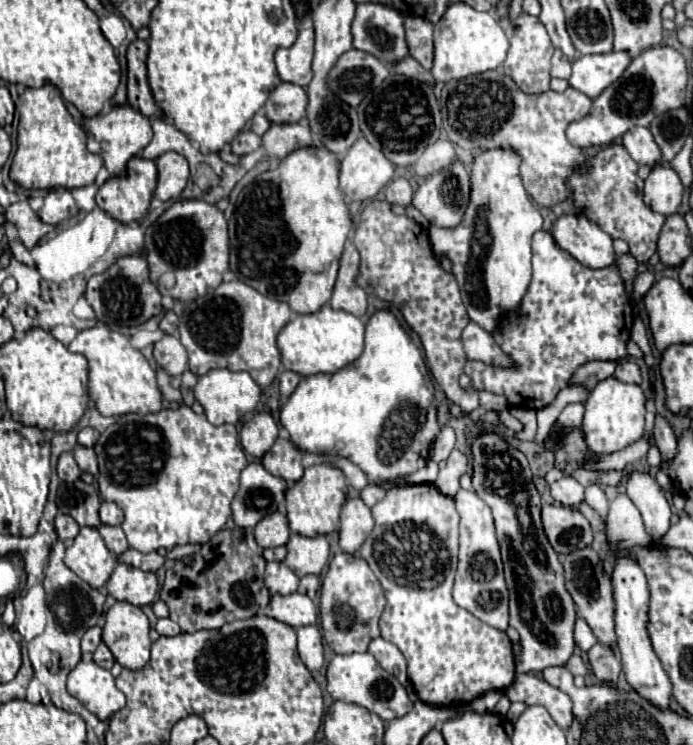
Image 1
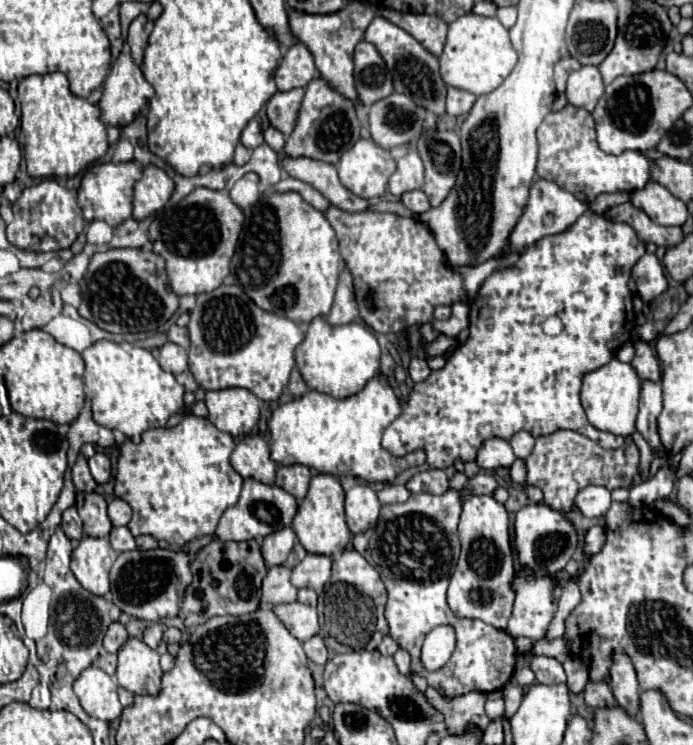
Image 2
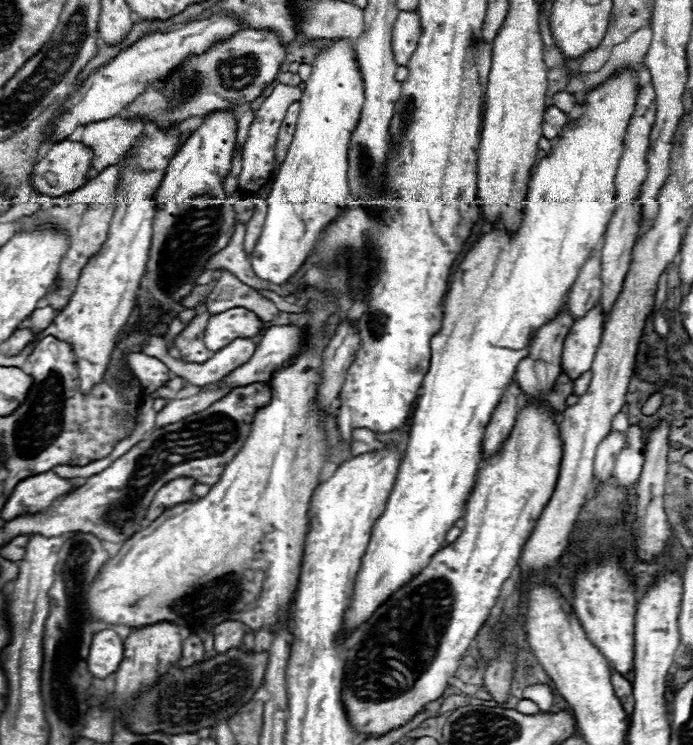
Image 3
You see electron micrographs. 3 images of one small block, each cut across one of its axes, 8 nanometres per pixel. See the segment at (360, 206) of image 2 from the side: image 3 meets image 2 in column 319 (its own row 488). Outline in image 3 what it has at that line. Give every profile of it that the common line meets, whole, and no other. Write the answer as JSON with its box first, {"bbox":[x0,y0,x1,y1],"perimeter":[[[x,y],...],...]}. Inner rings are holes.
{"bbox":[146,478,196,520],"perimeter":[[[176,478],[172,482],[164,484],[156,492],[156,498],[150,502],[148,512],[146,512],[146,520],[156,520],[166,508],[172,508],[176,504],[192,500],[194,498],[194,494],[192,494],[194,482],[196,480],[192,480],[192,478]]]}

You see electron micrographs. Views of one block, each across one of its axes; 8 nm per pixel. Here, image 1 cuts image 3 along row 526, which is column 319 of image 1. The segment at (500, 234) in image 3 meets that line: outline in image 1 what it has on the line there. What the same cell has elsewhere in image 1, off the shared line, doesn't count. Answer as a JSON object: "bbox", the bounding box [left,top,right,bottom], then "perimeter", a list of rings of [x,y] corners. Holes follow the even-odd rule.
{"bbox":[280,310,442,486],"perimeter":[[[376,310],[366,322],[364,352],[340,372],[302,378],[288,402],[280,408],[280,422],[300,450],[344,456],[364,470],[368,480],[378,486],[384,482],[404,484],[404,478],[418,470],[422,448],[430,446],[442,428],[438,424],[433,393],[433,382],[420,348],[390,310]]]}

